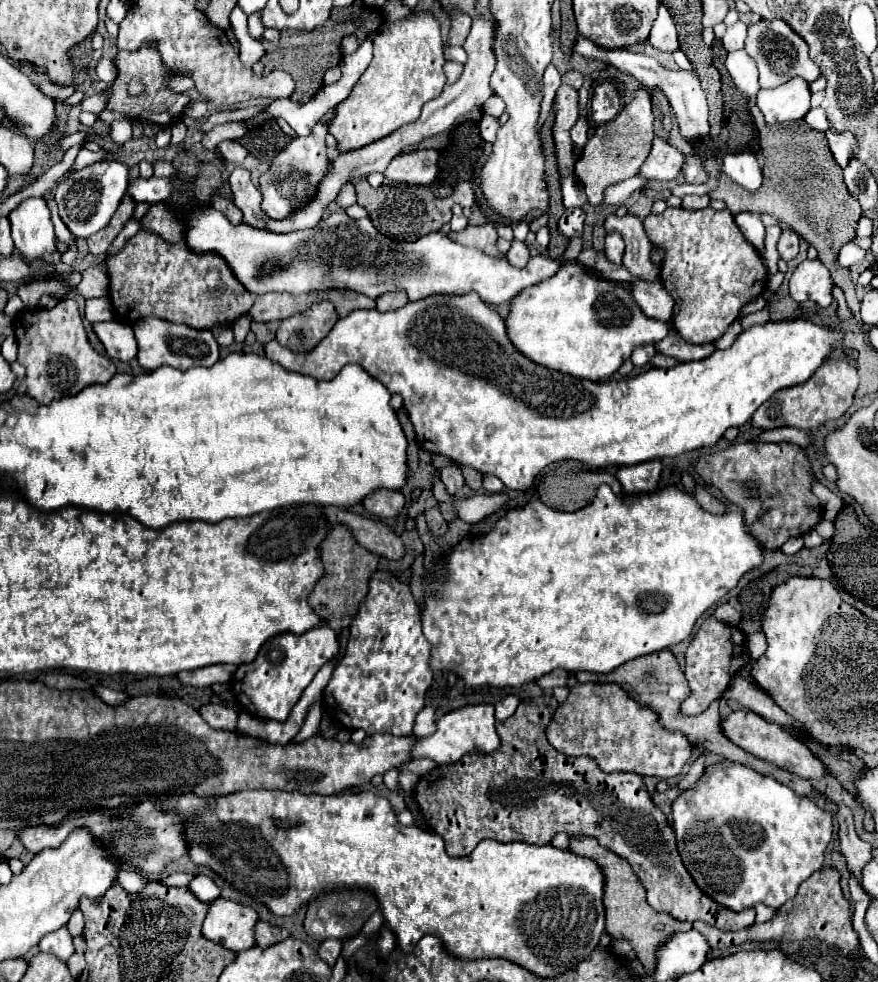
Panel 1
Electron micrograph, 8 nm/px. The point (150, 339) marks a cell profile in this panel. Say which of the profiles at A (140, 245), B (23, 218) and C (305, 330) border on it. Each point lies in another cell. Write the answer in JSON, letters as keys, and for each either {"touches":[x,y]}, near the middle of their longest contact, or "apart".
{"A":{"touches":[172,322]},"B":"apart","C":"apart"}

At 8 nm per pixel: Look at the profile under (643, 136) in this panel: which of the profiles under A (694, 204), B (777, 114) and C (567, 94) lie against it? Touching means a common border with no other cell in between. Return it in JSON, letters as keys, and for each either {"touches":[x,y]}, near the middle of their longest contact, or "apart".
{"A":"apart","B":"apart","C":{"touches":[574,163]}}

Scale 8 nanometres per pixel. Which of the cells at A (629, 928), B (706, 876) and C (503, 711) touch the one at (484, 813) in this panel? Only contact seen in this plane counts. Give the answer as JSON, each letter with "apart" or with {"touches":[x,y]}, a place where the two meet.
{"A":{"touches":[636,876]},"B":{"touches":[696,882]},"C":{"touches":[509,716]}}

